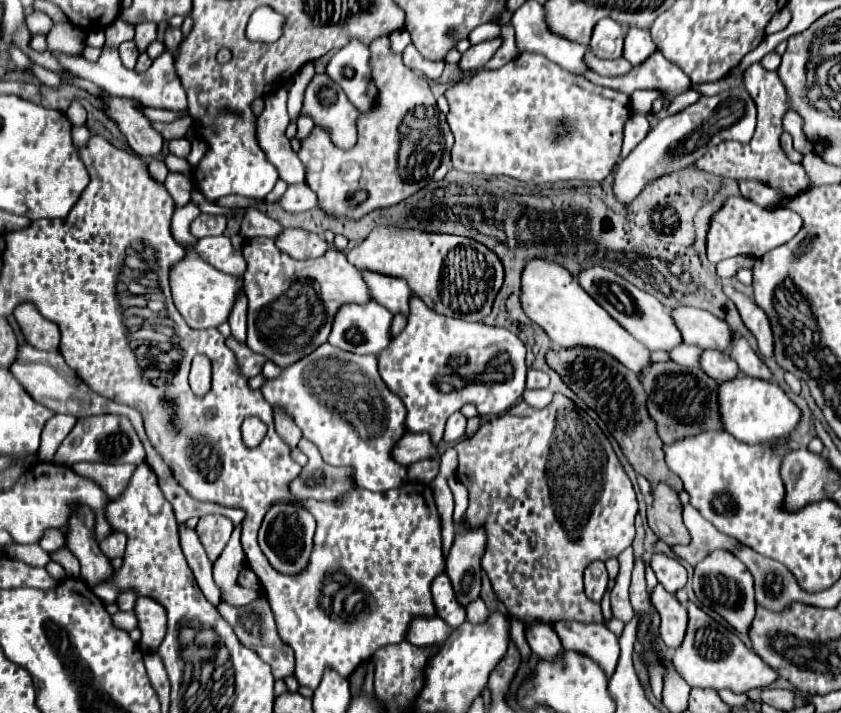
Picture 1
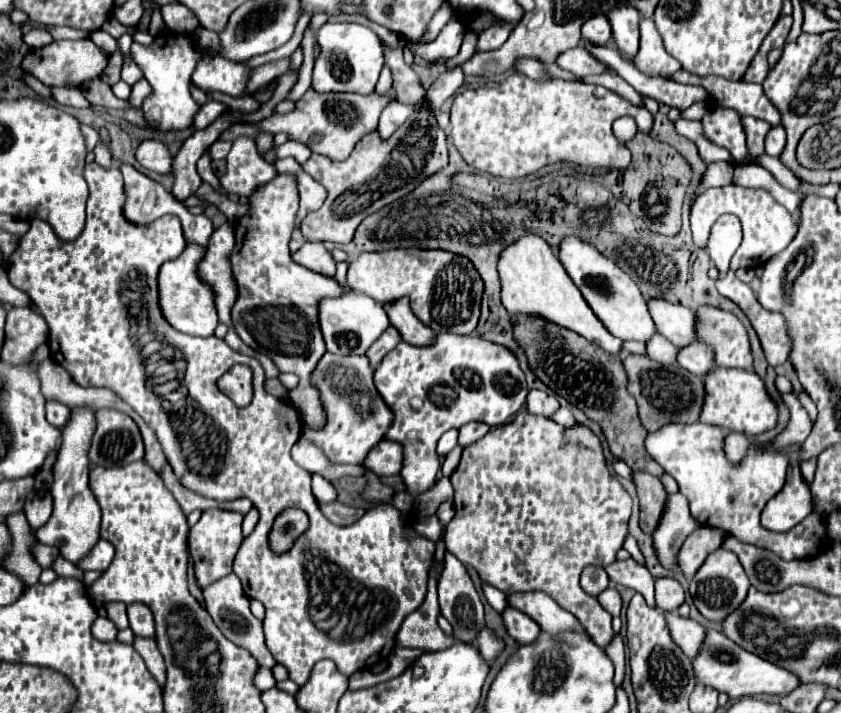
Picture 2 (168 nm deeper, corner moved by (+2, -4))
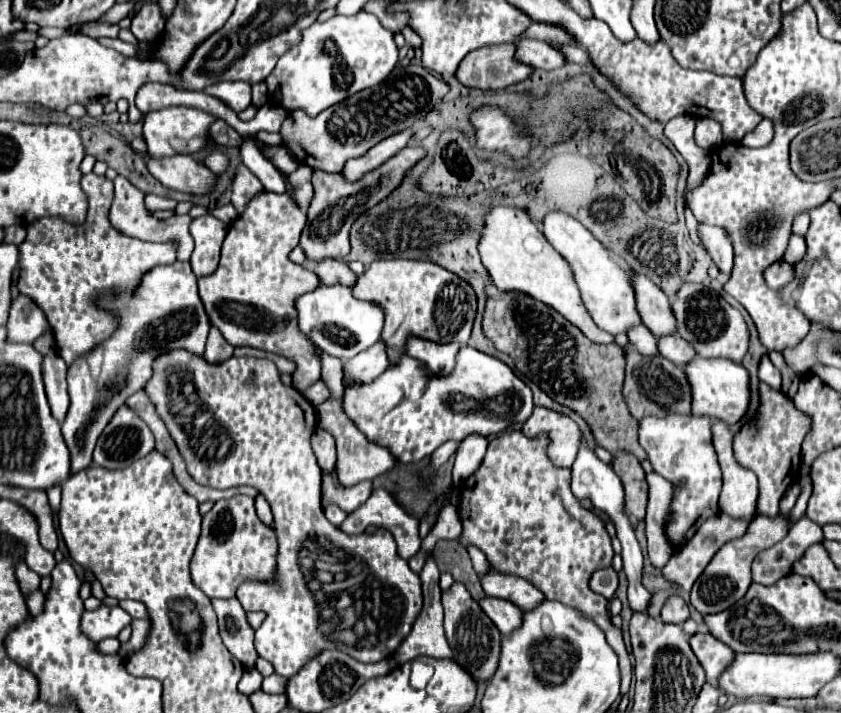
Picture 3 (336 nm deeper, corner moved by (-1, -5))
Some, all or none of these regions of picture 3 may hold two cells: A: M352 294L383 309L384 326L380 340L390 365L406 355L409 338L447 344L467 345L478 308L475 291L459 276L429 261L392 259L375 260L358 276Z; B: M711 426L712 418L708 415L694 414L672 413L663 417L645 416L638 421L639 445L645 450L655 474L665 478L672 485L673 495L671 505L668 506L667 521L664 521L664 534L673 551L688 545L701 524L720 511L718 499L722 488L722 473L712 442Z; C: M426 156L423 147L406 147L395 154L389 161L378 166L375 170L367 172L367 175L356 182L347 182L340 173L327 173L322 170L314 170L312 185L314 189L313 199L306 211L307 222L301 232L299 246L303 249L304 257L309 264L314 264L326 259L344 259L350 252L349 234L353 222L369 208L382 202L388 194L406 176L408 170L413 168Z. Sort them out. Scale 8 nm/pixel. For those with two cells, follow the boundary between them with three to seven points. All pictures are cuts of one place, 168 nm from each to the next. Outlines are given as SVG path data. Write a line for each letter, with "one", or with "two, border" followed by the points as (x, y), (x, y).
A: one
B: one
C: one

